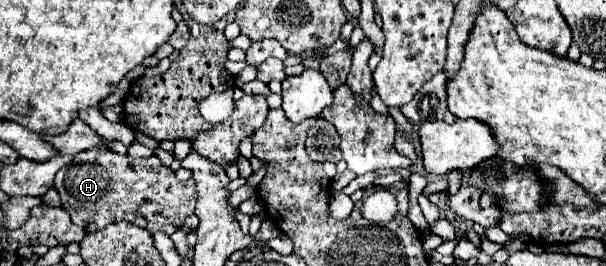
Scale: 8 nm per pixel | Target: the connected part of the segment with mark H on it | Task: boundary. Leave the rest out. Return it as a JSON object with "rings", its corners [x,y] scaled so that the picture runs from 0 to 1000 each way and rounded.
{"rings":[[[152,553],[129,575],[116,620],[92,650],[89,703],[96,711],[102,778],[116,801],[119,831],[145,876],[205,823],[248,876],[271,868],[274,883],[284,883],[297,861],[304,823],[320,801],[327,756],[323,680],[294,680],[290,650],[264,613],[261,583],[224,598],[211,575],[198,583],[175,553]]]}

